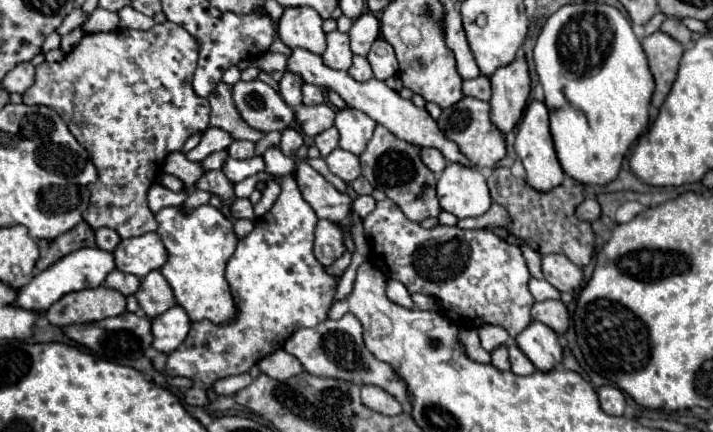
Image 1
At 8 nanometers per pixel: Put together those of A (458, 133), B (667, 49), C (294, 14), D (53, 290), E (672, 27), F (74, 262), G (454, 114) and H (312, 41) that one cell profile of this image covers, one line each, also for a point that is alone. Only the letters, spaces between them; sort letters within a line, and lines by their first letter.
A G
B
C H
D F
E

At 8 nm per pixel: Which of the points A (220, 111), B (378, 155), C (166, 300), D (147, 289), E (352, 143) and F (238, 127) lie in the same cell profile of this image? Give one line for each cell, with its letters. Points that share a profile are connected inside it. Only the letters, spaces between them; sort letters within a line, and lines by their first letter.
A F
B
C D
E

